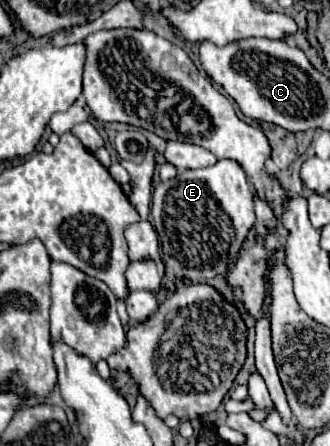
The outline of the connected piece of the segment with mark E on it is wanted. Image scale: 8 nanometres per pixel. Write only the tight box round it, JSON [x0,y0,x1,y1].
[150,159,256,289]

